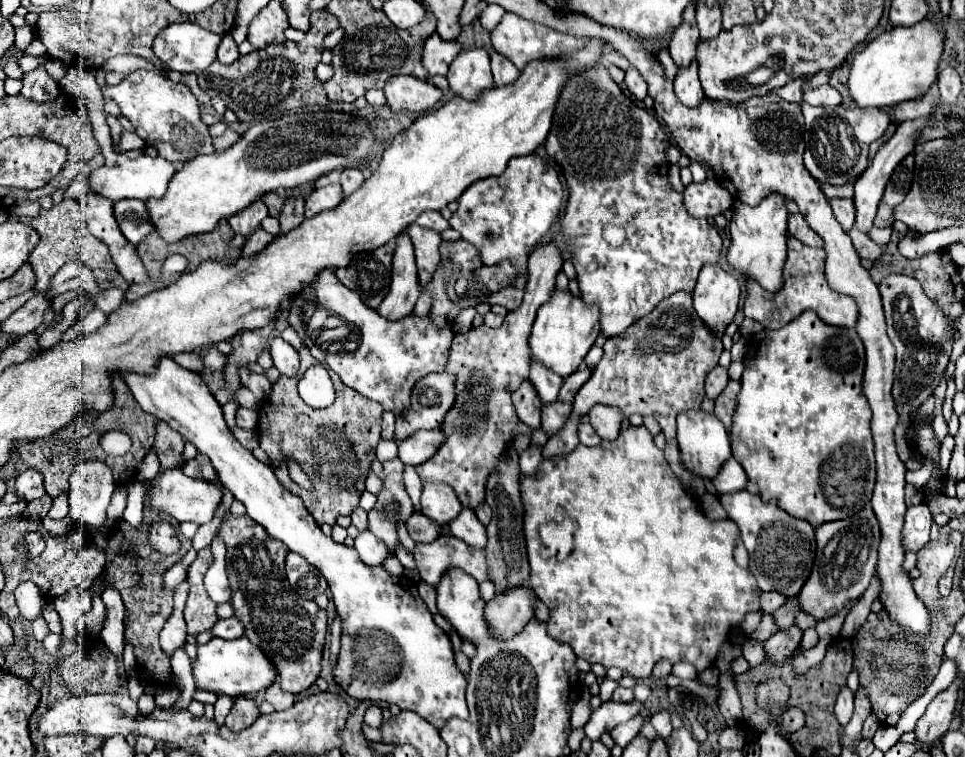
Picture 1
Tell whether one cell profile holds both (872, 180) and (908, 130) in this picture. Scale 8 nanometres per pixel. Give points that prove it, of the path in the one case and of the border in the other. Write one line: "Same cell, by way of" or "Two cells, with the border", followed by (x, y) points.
Same cell, by way of (885, 153)

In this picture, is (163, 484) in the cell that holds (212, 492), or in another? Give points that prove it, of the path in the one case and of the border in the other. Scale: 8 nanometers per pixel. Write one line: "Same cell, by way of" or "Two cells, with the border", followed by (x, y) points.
Same cell, by way of (164, 483)

